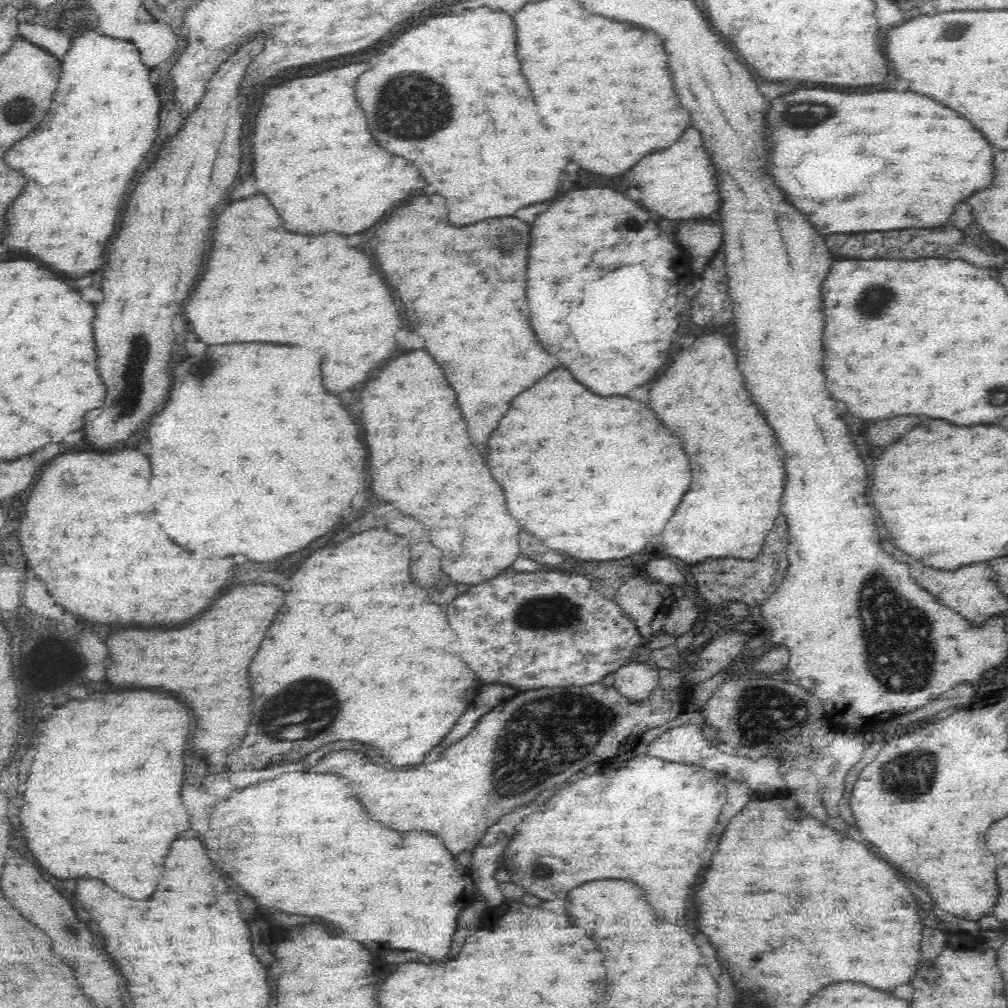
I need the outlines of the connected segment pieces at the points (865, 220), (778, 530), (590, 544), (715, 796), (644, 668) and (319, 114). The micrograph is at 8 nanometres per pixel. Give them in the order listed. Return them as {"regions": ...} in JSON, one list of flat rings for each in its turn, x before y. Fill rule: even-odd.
{"regions":[[[798,88,768,102,764,112,764,136,765,178,776,184,786,202,802,212,824,238,830,234,888,232,908,226,942,226,950,218,956,202,968,198,974,188,990,184,992,152,982,136,950,108,914,92,844,94,822,88],[790,104,794,104,794,130,786,124,786,106],[802,104,818,104,810,107,818,120,810,120,810,116,806,116,808,108,802,108]],[[780,513,774,522,774,528,764,538,762,552,752,560,743,563,732,558,704,559,695,563,696,566,690,568,690,574,696,584,701,604,707,604,712,608,726,608,730,602,742,602,748,606,763,603,773,592,776,592,785,577,788,566,788,544,788,524,786,518]],[[554,368,544,378,540,378,532,388,524,390,522,394,518,394,512,400,508,414,498,422,498,428,488,438,486,464,488,464,494,480,504,490,508,514,512,514,522,524,522,528,526,532,534,534,540,542,544,542,544,546,548,546,552,550,568,552,574,558,596,560,596,562,618,560,618,558,638,554,650,542,650,538,654,538,662,532,664,524,670,520,670,516,674,514,674,508,680,504,682,496,688,492,688,486,690,486,690,466,688,466,686,454,682,452,680,440,676,436,672,436,668,430,662,428,660,420,654,416,654,412,648,408,648,404,632,402,626,396,604,398,604,396,598,396,598,394,592,394,582,384,578,384,572,378,572,374,564,368]],[[650,755,638,756,634,760,628,760,628,762,620,764,620,768,616,768,616,770,614,768,604,768,604,772,600,772,600,774,594,774,590,778,582,778,576,784,566,786,564,790,558,792,556,798,546,802,546,806,540,812,528,816,528,820,524,818,522,824,516,828,516,834,507,841,508,846,504,850,504,866,510,873,512,882,520,885,526,893,532,894,532,896,536,896,540,900,556,900,556,898,564,900,570,890,574,890,576,886,580,886,584,882,592,882,592,880,602,880,602,878,632,880,642,888,646,900,652,904,652,908,656,910,656,914,662,920,676,922,678,918,682,918,686,914,686,902,688,902,688,896,692,892,690,886,692,886,692,882,694,884,698,882,698,874,700,874,700,870,704,866,702,854,706,850,706,842,708,842,712,830,716,828,716,820,718,820,718,814,720,814,720,808,724,806,724,802,726,802,726,784,722,780,721,773,706,770,700,765,682,764]],[[636,660,614,672,614,687,631,701,645,699,658,686,658,668]],[[350,64,318,76,298,78,272,88,262,100,254,132,254,186,270,200,284,228,292,234,358,234,372,228,390,208,396,208,398,202,414,190,418,170,402,158,388,156,374,144,374,138,368,134,364,112,356,104,354,84,366,68,366,64]]]}

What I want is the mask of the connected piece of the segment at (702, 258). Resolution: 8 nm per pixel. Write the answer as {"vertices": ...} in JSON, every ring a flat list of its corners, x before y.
{"vertices":[[716,221,682,222,676,234,690,270,700,276,716,252,723,248,723,230]]}

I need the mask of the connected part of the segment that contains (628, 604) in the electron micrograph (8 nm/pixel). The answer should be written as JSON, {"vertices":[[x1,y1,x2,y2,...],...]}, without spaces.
{"vertices":[[630,578,610,596,614,596,612,599,620,612,636,625,643,641,662,631,660,608,673,601,675,592,664,583]]}

